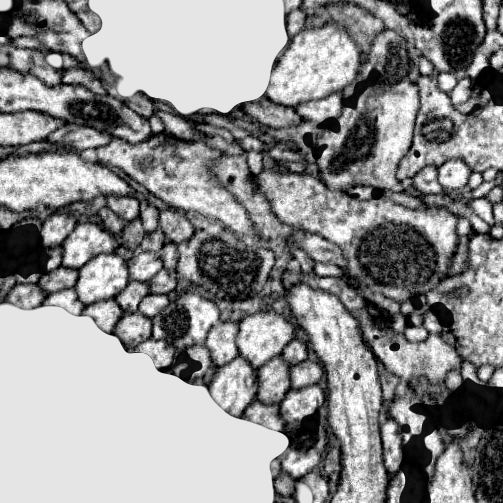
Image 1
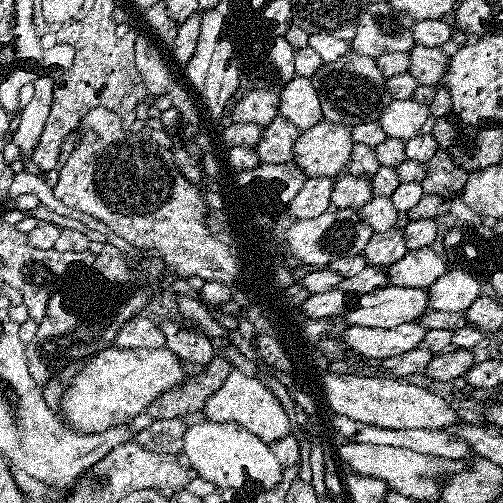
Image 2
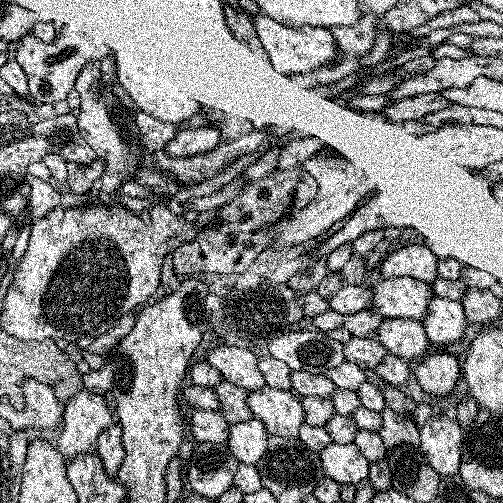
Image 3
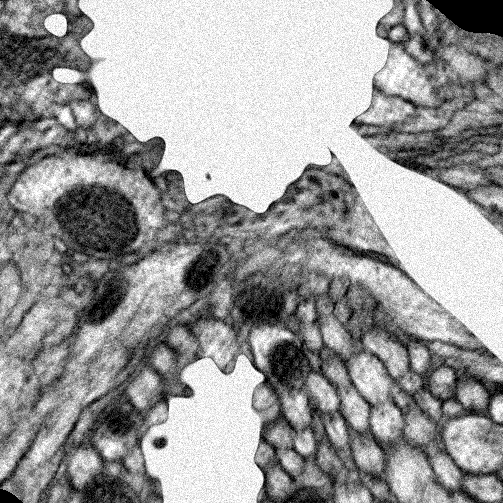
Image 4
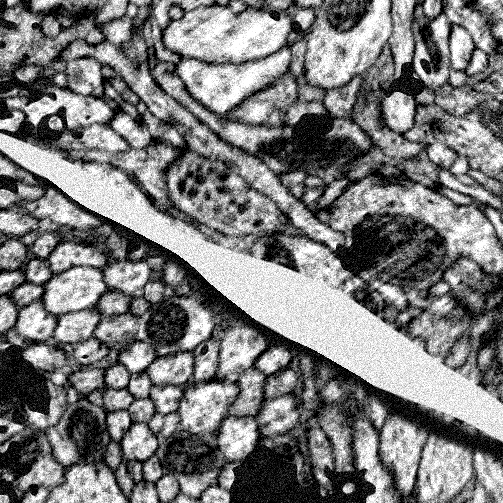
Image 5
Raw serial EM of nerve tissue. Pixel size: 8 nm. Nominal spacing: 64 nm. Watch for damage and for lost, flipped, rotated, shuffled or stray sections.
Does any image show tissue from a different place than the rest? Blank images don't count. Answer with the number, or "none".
none

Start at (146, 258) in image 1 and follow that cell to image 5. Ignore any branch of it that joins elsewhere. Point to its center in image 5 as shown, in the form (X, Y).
(129, 276)

